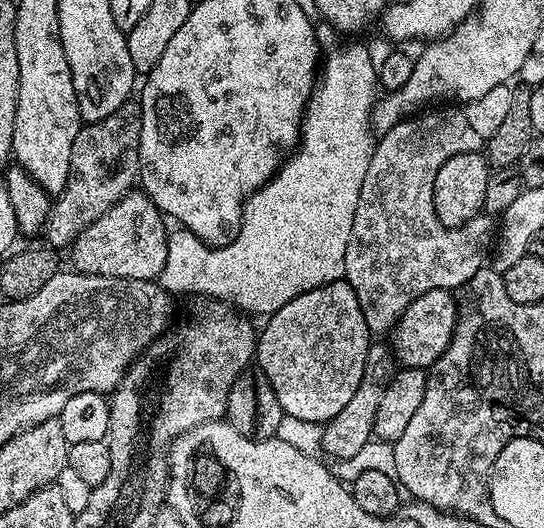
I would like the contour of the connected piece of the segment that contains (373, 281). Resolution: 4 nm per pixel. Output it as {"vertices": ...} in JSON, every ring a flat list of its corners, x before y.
{"vertices":[[438,106,421,114,401,120,392,130,381,133,368,162,368,174,364,174,364,186,360,186,360,202,356,202,356,218,352,222,352,234,346,251,346,283,356,290,360,310,364,314,371,333,389,333,400,314,420,294,428,290,448,288,457,290,487,263,492,252,492,228,483,218,475,218,458,228,449,228,440,222,434,209,434,183,440,166,461,152,482,152,484,138,472,130,465,111,454,106]]}

